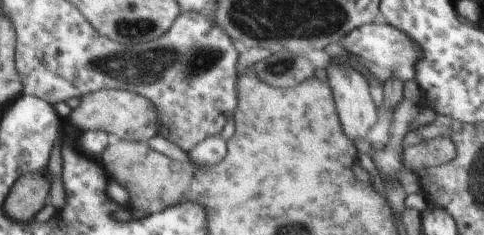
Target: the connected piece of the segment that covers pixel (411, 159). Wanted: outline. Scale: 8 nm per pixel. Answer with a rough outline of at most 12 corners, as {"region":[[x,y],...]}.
{"region":[[448,137],[405,147],[403,167],[412,172],[452,161]]}

